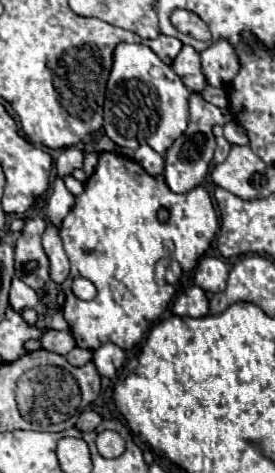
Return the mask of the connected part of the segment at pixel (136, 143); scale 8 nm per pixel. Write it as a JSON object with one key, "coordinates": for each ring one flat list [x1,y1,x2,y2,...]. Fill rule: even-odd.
{"coordinates":[[119,44,113,56,113,70,107,80,105,134,117,144,137,150,141,144,163,154,187,130,189,90,181,78,143,44],[155,90,155,92,153,92]]}

